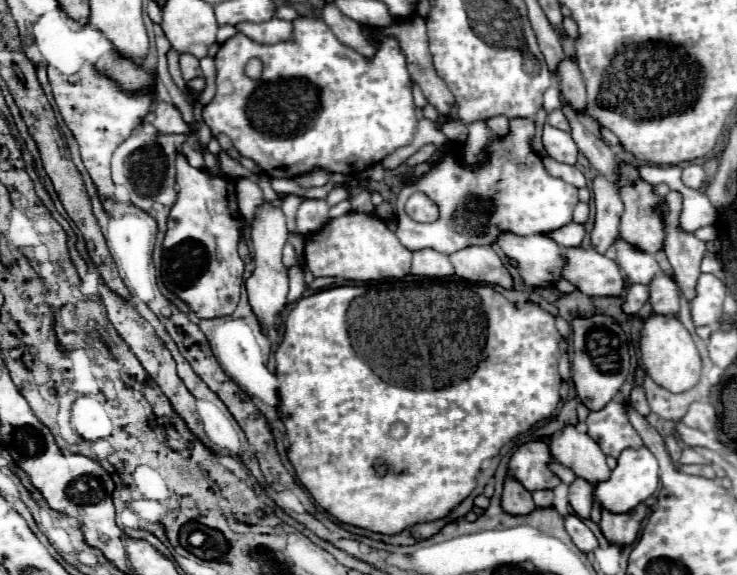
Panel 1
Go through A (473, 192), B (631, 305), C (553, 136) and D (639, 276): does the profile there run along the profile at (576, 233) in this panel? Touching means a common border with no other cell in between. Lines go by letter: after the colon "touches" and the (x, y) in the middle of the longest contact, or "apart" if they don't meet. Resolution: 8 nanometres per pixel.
A: touches (560, 228)
B: apart
C: apart
D: apart

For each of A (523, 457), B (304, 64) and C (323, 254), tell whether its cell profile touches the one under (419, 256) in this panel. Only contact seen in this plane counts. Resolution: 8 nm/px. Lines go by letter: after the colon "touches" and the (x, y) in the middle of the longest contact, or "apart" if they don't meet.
A: apart
B: apart
C: touches (411, 261)

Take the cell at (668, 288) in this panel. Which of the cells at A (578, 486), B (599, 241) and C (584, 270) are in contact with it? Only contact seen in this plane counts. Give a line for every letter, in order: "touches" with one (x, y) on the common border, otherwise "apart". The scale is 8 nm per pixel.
A: apart
B: apart
C: apart

